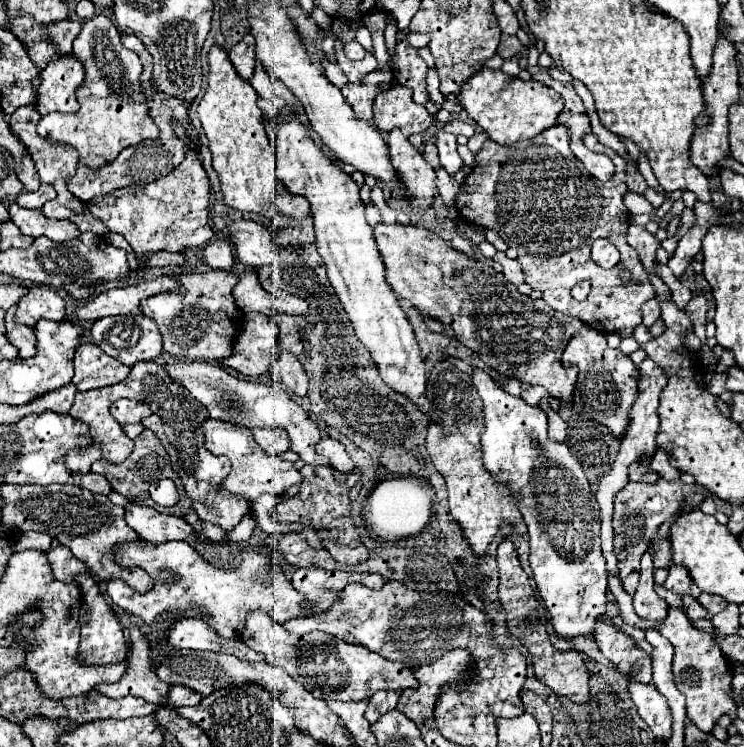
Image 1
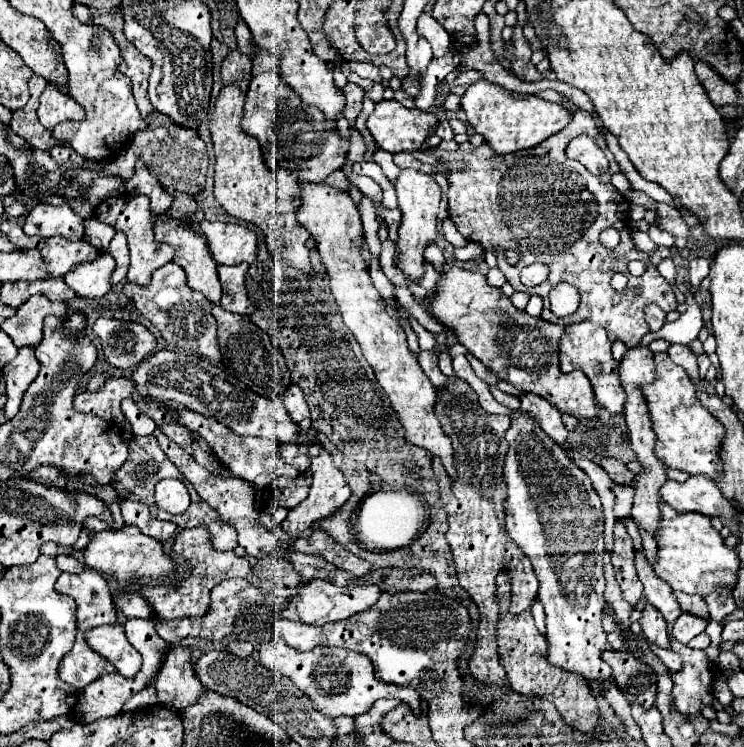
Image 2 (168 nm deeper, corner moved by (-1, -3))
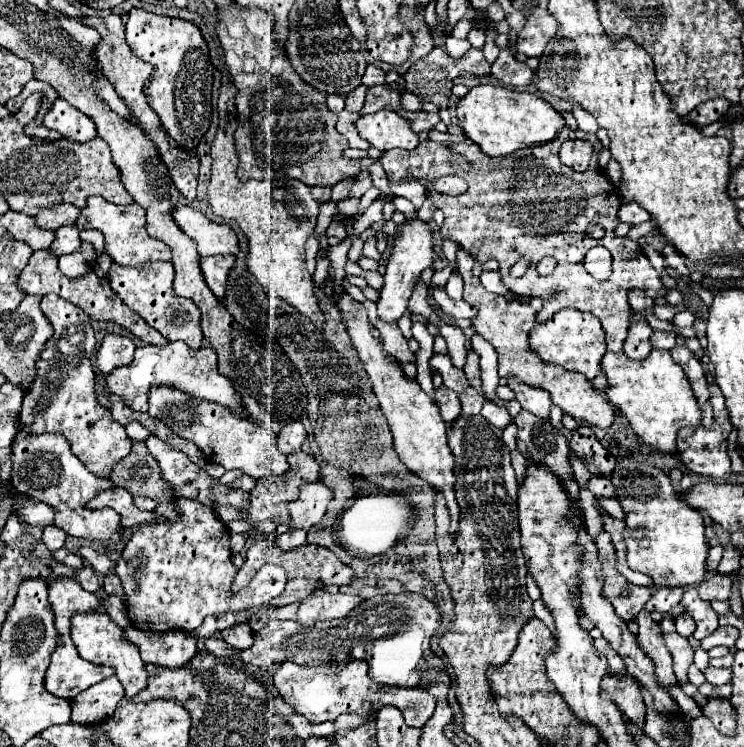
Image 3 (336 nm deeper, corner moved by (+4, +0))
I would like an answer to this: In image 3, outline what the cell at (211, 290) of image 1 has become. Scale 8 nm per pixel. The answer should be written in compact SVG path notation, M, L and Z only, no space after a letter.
M151 262L151 264L143 264L137 268L123 268L119 264L113 264L109 268L109 284L111 290L131 308L135 310L149 326L153 326L155 330L159 330L167 340L183 340L185 344L189 344L191 348L199 348L203 334L199 328L199 308L187 300L187 298L179 298L173 292L173 266L169 262Z

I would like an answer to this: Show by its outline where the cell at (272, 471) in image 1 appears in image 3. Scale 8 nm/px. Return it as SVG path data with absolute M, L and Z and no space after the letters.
M155 386L149 392L149 414L165 422L177 436L195 442L209 462L221 464L225 470L241 470L255 480L271 474L279 476L289 470L287 456L279 452L277 434L273 430L267 430L247 418L239 418L221 404L187 396L171 386Z

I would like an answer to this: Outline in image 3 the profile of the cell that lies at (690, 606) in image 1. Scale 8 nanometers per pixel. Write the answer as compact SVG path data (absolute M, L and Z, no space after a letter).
M681 614L679 618L675 618L675 626L677 626L677 634L683 638L693 636L693 632L695 632L695 620L687 614Z

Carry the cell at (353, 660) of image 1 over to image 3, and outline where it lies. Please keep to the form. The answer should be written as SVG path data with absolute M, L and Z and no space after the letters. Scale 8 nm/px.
M353 660L343 668L333 668L323 664L319 668L307 668L293 662L285 662L275 672L275 690L277 694L295 708L297 714L305 716L309 722L319 724L327 720L335 720L339 714L353 712L353 714L373 714L383 706L395 706L403 712L407 726L421 728L435 710L435 696L422 689L386 686L373 682L367 674L363 660Z

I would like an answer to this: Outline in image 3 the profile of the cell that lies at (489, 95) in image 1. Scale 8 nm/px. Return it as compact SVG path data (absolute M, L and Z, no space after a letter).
M475 86L457 102L457 118L463 132L487 154L507 156L521 148L555 140L563 130L563 116L545 100L529 92L517 92L501 86Z

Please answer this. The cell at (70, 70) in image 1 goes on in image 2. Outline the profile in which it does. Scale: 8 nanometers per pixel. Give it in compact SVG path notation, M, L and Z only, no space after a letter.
M48 83L44 93L40 95L38 119L46 129L52 129L66 119L84 119L84 109L72 99L70 93L56 87L56 83Z

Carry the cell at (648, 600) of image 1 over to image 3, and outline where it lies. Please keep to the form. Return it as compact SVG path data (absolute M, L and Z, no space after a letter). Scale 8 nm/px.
M647 610L639 612L637 624L639 624L637 642L639 642L641 650L653 660L659 684L665 684L665 688L677 684L677 678L673 674L673 660L671 660L671 654L669 654L669 650L665 646L659 624L651 618L651 614Z

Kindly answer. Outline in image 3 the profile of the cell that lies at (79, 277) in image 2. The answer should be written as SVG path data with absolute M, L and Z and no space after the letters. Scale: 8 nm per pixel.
M81 242L79 252L71 252L67 256L59 256L59 268L69 278L83 276L85 272L93 270L95 264L97 264L95 250L93 250L93 246L89 242Z

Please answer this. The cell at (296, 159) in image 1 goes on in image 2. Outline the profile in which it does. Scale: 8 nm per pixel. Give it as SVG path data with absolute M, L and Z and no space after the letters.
M298 183L298 189L300 189L300 195L296 197L298 221L310 231L310 235L316 241L316 249L320 251L322 263L330 279L330 291L340 307L342 319L346 327L354 333L356 341L360 343L362 353L370 363L370 367L374 369L380 387L390 397L392 407L398 411L398 417L406 431L404 435L406 441L424 447L430 457L440 457L448 475L454 479L456 467L454 467L452 443L448 435L444 435L440 421L434 415L436 387L430 383L418 359L408 349L404 329L388 315L384 299L372 285L368 267L362 257L362 247L366 243L364 227L354 199L350 197L348 191L338 191L326 183Z

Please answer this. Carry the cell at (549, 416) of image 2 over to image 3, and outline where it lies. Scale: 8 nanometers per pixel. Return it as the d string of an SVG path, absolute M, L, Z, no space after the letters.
M509 378L507 384L515 390L517 402L519 402L525 410L529 410L531 414L535 414L535 416L539 416L539 418L543 418L543 420L549 418L551 398L549 398L549 394L547 394L545 390L541 390L541 388L531 388L531 386L515 380L515 378Z

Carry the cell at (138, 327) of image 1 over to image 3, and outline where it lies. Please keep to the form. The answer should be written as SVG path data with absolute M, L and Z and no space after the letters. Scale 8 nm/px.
M109 334L105 336L99 352L97 352L97 368L107 374L117 366L127 366L133 360L135 344L127 336L115 336Z

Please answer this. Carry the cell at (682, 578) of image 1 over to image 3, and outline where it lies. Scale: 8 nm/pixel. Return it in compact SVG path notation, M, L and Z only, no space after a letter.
M689 588L689 590L683 594L681 604L687 606L687 614L691 614L691 616L695 618L695 622L697 622L697 630L695 630L695 634L693 634L697 640L703 640L705 636L713 634L713 632L719 628L715 610L711 608L709 602L703 602L703 600L697 596L697 590L695 590L695 588Z

